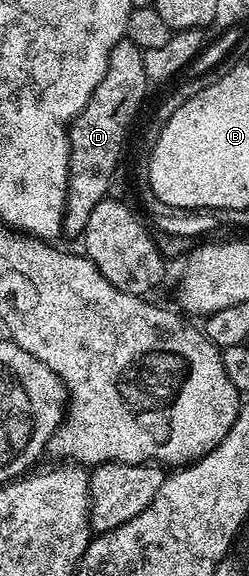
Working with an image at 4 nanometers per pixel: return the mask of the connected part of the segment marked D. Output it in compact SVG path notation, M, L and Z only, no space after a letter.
M124 38L117 42L117 46L113 46L103 81L93 90L89 102L69 126L71 173L67 179L67 209L63 215L63 230L68 237L82 237L89 222L89 214L93 214L93 206L97 206L97 202L110 193L107 191L111 188L111 179L115 176L115 167L119 164L119 155L127 140L127 131L147 96L147 88L149 81L145 74L143 49Z

